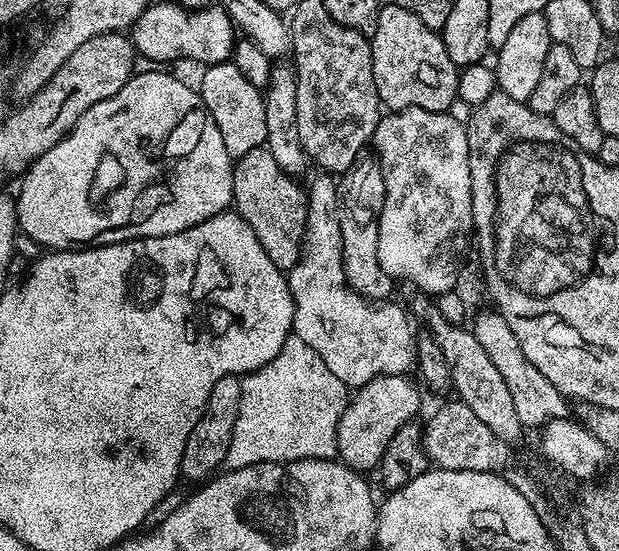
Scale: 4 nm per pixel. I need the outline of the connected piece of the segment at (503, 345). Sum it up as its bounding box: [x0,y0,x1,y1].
[471,311,566,427]

